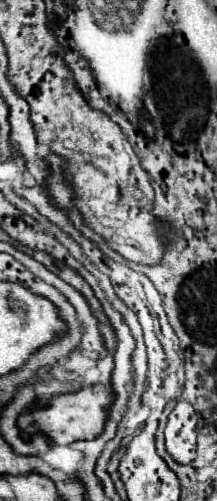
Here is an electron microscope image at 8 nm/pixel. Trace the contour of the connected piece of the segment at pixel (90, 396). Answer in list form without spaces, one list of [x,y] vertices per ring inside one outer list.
[[[107,355],[103,361],[97,363],[99,371],[101,371],[101,379],[97,385],[89,385],[83,387],[77,393],[67,393],[67,395],[59,395],[51,401],[51,405],[41,407],[29,415],[19,417],[19,427],[23,429],[23,437],[27,439],[31,433],[41,431],[45,433],[55,445],[69,445],[73,441],[87,441],[87,439],[95,439],[103,433],[105,423],[109,419],[109,409],[115,401],[115,391],[111,387],[111,373],[113,373],[113,355]]]

